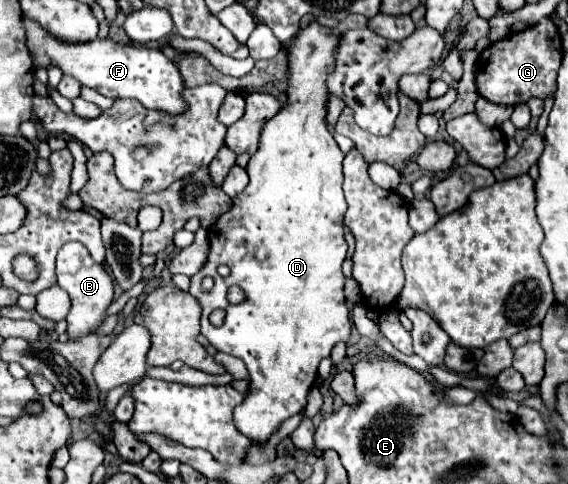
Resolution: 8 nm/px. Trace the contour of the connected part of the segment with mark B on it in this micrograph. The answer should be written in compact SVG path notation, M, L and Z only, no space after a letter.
M69 242L57 254L57 280L59 280L59 286L71 298L71 310L67 314L69 338L81 338L81 336L93 334L95 328L105 320L105 310L113 300L115 284L111 276L99 262L95 262L89 256L89 250L83 244Z

